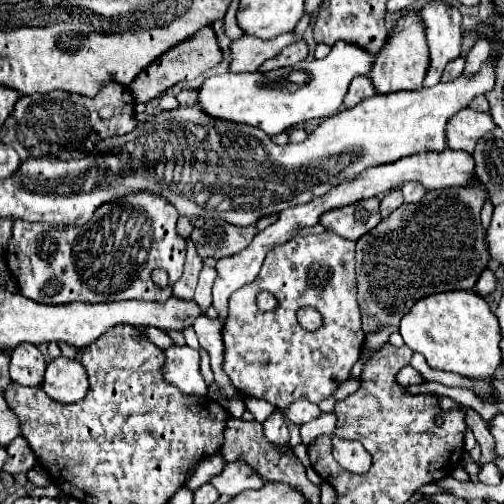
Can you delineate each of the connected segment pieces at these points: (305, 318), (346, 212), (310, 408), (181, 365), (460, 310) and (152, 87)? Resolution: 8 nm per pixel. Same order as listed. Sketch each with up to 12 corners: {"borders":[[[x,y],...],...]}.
{"borders":[[[300,309],[298,321],[304,329],[320,327],[320,315],[314,309]],[[376,197],[334,209],[320,225],[358,241],[380,221]],[[296,401],[284,411],[294,425],[316,419],[322,411],[310,401]],[[166,349],[166,377],[182,393],[208,395],[200,353]],[[476,291],[416,301],[400,323],[440,371],[492,377],[496,315]],[[210,25],[180,41],[132,81],[148,103],[222,61]]]}

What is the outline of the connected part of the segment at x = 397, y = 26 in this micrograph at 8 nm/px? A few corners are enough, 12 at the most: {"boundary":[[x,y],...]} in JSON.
{"boundary":[[418,11],[396,19],[370,79],[378,93],[420,89],[430,51]]}

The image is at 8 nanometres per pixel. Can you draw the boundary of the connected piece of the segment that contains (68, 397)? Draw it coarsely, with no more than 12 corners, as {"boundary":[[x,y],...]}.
{"boundary":[[58,357],[46,367],[42,389],[60,403],[88,393],[78,359]]}

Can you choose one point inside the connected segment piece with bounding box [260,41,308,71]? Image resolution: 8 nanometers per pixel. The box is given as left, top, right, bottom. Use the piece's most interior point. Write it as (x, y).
(293, 54)

